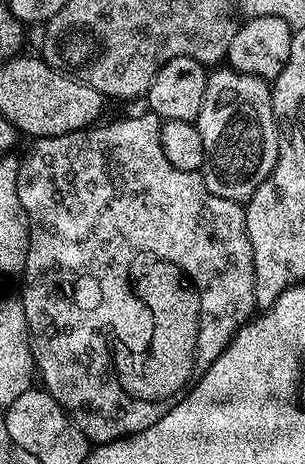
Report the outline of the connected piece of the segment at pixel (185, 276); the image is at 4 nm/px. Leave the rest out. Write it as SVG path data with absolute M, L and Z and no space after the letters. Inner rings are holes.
M151 112L143 113L136 114L133 118L120 118L117 122L106 123L107 121L105 121L93 125L87 130L76 130L74 133L62 136L35 139L30 144L32 146L26 156L21 157L16 169L16 191L28 218L28 248L24 261L20 299L24 301L24 315L28 321L32 360L38 371L39 381L40 378L44 381L41 382L43 389L47 390L50 396L54 396L56 403L68 413L69 420L86 435L89 443L92 444L117 442L119 438L131 438L132 435L142 432L146 428L158 424L158 420L162 420L160 412L154 406L144 406L144 404L126 400L126 396L122 394L122 372L120 372L120 358L140 358L142 356L140 360L146 360L156 352L158 342L162 342L162 338L158 338L158 334L160 334L158 328L162 322L156 316L156 306L158 306L156 292L162 292L162 290L156 290L156 276L152 274L152 270L156 270L156 266L168 266L168 268L176 270L180 284L198 284L198 288L202 292L202 298L196 292L192 294L192 298L196 302L194 324L200 324L202 328L200 328L200 334L196 334L196 338L192 338L192 354L190 354L188 372L186 372L186 378L191 386L196 385L198 379L208 371L212 361L232 343L232 337L240 331L245 322L253 317L254 311L257 309L254 296L254 256L252 255L250 236L246 232L245 207L234 200L214 196L214 192L210 192L210 188L206 188L203 173L174 168L174 164L170 164L170 160L166 160L166 152L162 152L160 143L162 119ZM122 314L130 316L130 318L134 316L138 322L144 320L144 328L138 324L132 324L132 322L124 324Z

